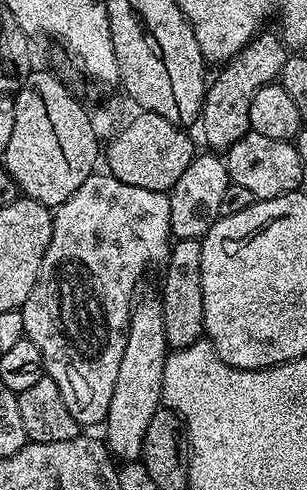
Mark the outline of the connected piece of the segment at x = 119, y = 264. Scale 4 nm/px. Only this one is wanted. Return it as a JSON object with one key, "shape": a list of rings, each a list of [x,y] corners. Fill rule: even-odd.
{"shape":[[[93,174],[59,208],[53,212],[53,238],[45,250],[45,258],[41,258],[41,274],[37,274],[37,282],[33,290],[29,290],[29,298],[23,303],[23,334],[26,339],[41,350],[43,370],[45,375],[57,382],[57,390],[61,390],[61,398],[65,398],[65,406],[69,406],[69,414],[81,426],[87,424],[102,425],[109,414],[109,402],[113,402],[113,386],[117,386],[117,370],[121,370],[121,354],[125,354],[125,342],[127,341],[127,327],[131,321],[131,305],[136,299],[135,287],[139,279],[147,272],[150,264],[162,265],[171,253],[173,237],[171,235],[171,223],[169,222],[169,196],[167,192],[154,192],[141,189],[139,186],[131,186],[127,182],[121,182],[110,174]]]}

